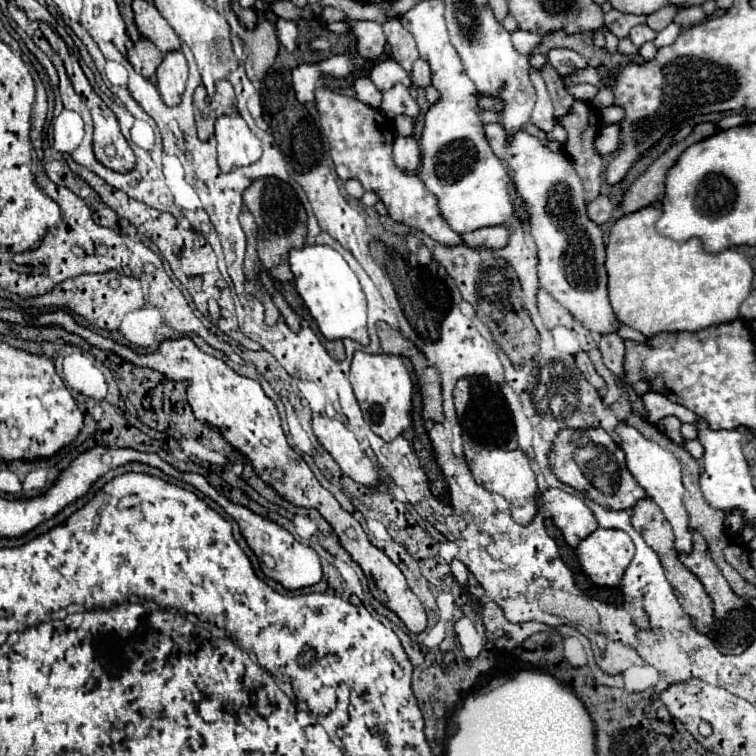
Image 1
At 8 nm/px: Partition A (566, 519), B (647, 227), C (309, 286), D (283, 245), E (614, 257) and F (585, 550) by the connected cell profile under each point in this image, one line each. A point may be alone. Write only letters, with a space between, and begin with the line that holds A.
A
B E
C
D
F

